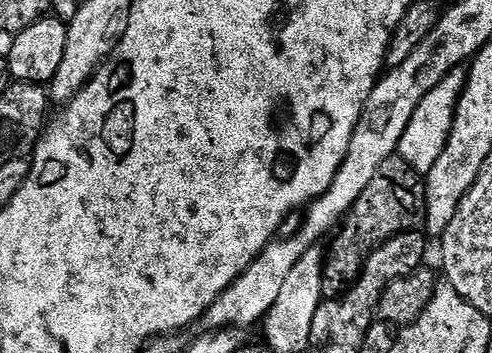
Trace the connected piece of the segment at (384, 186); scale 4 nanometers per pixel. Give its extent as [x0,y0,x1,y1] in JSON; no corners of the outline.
[322,155,425,301]

